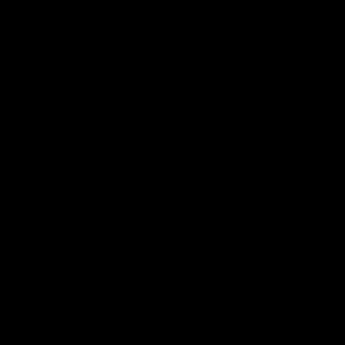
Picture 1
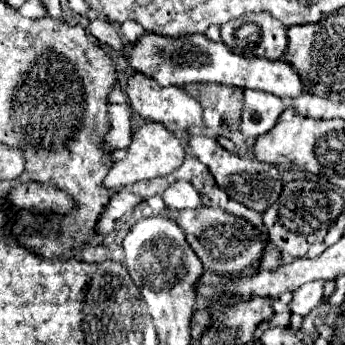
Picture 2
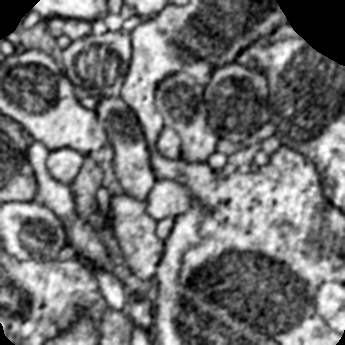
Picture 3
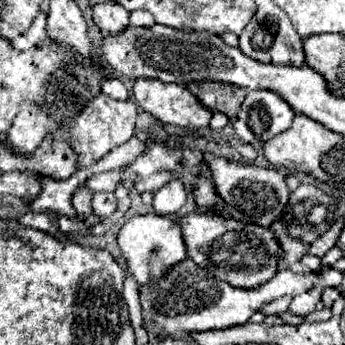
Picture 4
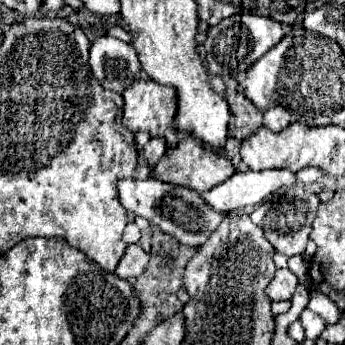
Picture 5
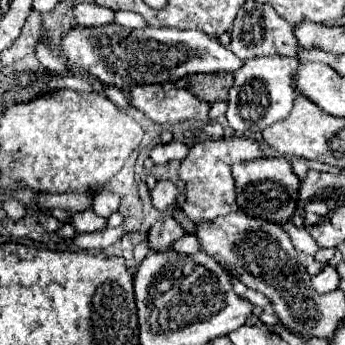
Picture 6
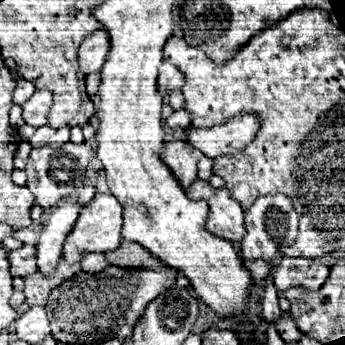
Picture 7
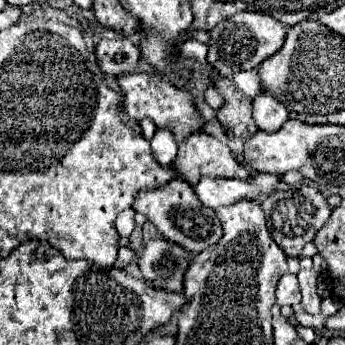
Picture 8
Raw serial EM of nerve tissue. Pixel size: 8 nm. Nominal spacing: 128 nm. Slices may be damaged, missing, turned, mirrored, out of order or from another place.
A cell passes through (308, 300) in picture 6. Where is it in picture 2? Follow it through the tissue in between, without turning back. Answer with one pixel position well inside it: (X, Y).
(225, 243)

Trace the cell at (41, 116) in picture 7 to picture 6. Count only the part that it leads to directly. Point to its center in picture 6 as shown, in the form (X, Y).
(328, 281)

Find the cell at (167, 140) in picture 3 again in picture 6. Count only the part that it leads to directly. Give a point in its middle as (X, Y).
(164, 194)

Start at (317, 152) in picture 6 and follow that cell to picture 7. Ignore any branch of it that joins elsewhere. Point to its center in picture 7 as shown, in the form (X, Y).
(98, 225)

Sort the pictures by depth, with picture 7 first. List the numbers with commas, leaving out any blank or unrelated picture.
7, 5, 8, 3, 2, 4, 6

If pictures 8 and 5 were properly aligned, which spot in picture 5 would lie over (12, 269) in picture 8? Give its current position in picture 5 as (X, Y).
(12, 269)

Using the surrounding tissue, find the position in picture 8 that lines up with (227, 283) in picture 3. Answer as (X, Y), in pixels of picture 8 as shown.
(63, 117)

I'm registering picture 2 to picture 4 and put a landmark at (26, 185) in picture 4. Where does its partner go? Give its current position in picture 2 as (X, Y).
(28, 198)

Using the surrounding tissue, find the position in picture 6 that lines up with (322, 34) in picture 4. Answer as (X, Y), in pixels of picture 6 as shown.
(309, 21)

